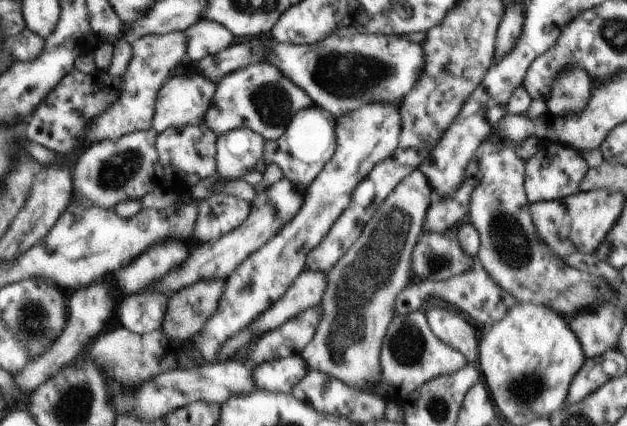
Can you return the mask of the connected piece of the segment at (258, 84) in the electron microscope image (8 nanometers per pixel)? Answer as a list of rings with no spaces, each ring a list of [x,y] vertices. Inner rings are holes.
[[[261,62],[238,69],[217,84],[214,105],[206,115],[206,123],[218,136],[247,126],[265,139],[278,140],[288,131],[297,113],[317,105],[316,101],[274,63]]]

